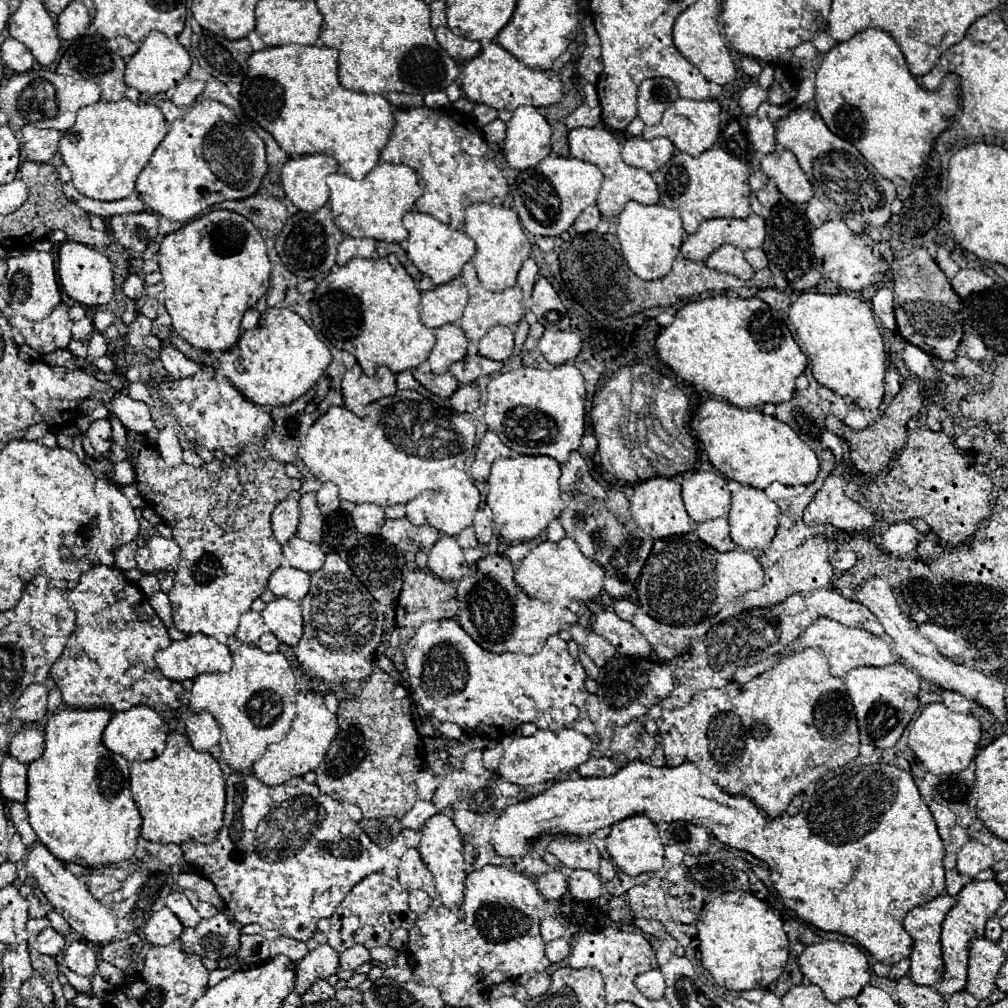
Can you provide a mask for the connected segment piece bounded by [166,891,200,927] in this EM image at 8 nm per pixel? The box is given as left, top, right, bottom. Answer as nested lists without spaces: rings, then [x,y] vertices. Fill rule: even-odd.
[[[180,891],[170,893],[170,895],[166,897],[166,907],[182,921],[184,927],[194,927],[194,925],[200,921],[196,909],[188,903],[188,899],[186,899]]]

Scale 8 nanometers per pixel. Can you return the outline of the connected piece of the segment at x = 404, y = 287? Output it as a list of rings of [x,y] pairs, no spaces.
[[[394,255],[384,259],[356,257],[318,283],[310,305],[312,327],[334,347],[350,355],[354,347],[354,357],[366,375],[372,375],[378,365],[386,365],[394,373],[416,369],[430,357],[436,345],[434,331],[420,319],[420,299],[422,293],[414,279]]]

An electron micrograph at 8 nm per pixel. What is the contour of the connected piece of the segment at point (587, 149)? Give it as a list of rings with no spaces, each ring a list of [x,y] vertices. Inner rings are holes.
[[[600,127],[572,129],[570,131],[570,153],[576,159],[594,163],[602,171],[604,183],[600,189],[598,207],[604,217],[618,215],[628,201],[638,201],[638,203],[646,203],[646,205],[658,203],[658,185],[656,185],[654,177],[650,173],[646,173],[644,169],[634,169],[634,167],[626,165],[620,157],[620,145],[614,141],[614,137],[606,129],[600,129]]]

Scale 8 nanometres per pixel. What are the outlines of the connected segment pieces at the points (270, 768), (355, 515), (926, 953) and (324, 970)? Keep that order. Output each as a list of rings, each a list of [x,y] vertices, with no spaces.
[[[300,693],[298,715],[296,721],[290,725],[288,737],[270,745],[268,751],[252,765],[252,771],[266,785],[278,785],[278,783],[286,783],[290,777],[306,775],[308,771],[316,769],[332,737],[336,737],[336,715],[324,707],[324,697],[320,693]]]
[[[362,503],[362,505],[356,505],[356,509],[352,511],[352,519],[360,533],[374,535],[374,533],[380,533],[380,529],[386,521],[386,513],[384,513],[384,507],[380,507],[380,505]]]
[[[942,893],[938,895],[936,899],[912,909],[910,913],[906,913],[904,917],[904,929],[908,931],[908,935],[912,937],[914,945],[912,945],[912,953],[910,953],[910,961],[912,961],[912,967],[910,967],[910,979],[916,983],[916,985],[930,985],[930,987],[936,987],[938,981],[942,979],[944,975],[944,963],[942,963],[942,955],[940,955],[940,927],[942,927],[942,921],[944,921],[944,915],[946,911],[956,903],[954,897],[950,897],[948,893]]]
[[[318,945],[308,951],[308,955],[296,965],[296,993],[304,993],[312,983],[320,979],[328,979],[338,969],[338,955],[328,945]]]

